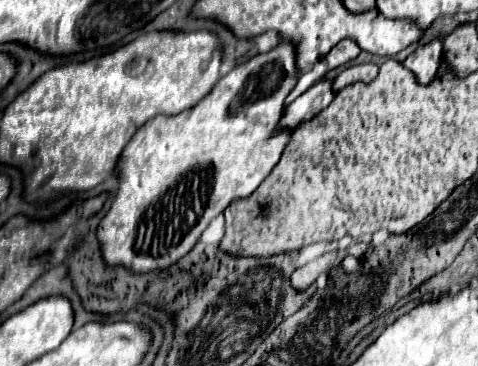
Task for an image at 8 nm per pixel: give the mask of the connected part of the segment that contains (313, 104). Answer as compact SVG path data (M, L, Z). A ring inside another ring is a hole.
M320 79L316 85L312 85L306 93L302 93L286 107L286 113L280 119L276 131L294 131L300 123L316 117L316 113L320 113L332 99L332 79Z

